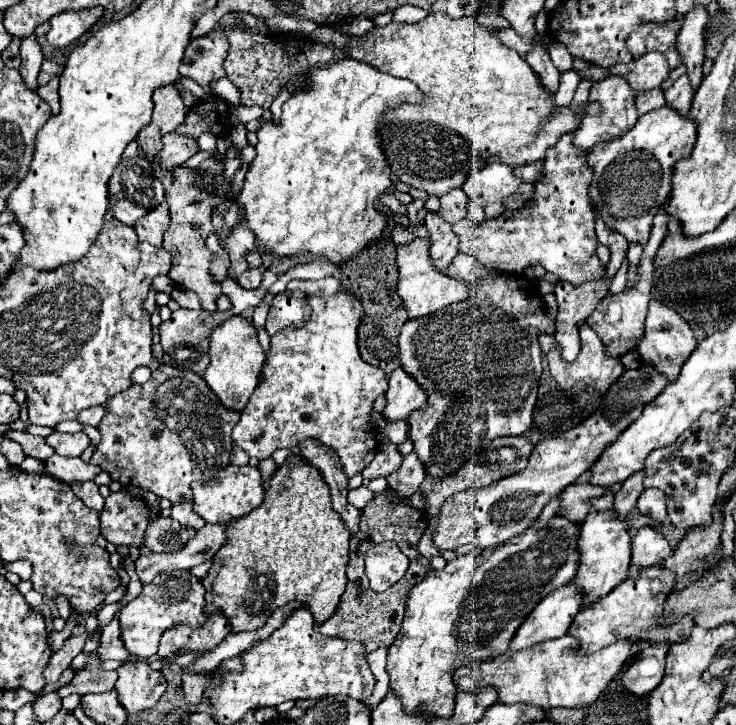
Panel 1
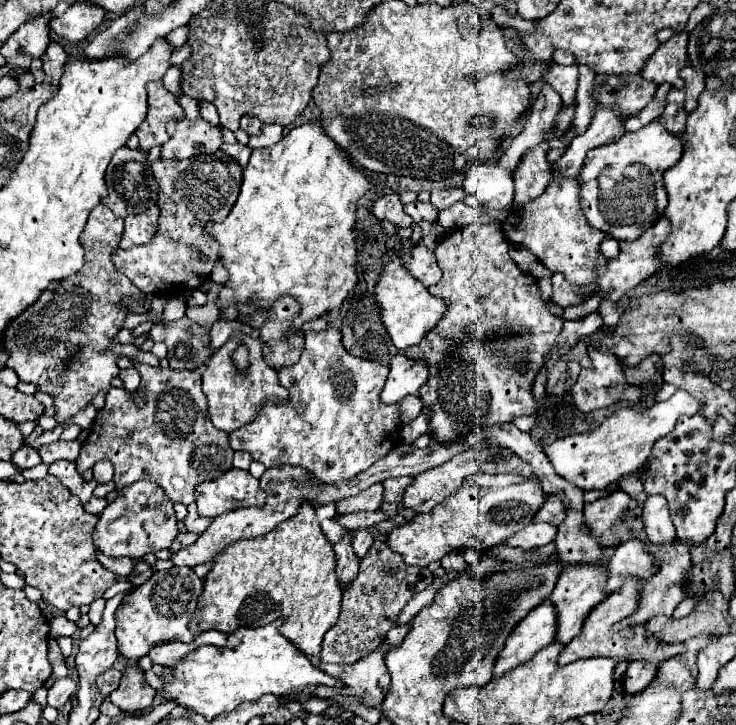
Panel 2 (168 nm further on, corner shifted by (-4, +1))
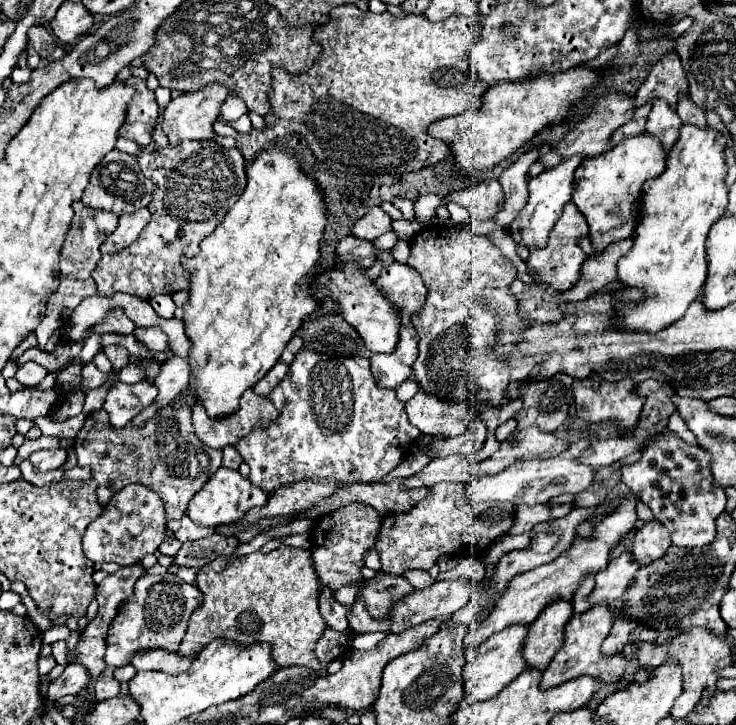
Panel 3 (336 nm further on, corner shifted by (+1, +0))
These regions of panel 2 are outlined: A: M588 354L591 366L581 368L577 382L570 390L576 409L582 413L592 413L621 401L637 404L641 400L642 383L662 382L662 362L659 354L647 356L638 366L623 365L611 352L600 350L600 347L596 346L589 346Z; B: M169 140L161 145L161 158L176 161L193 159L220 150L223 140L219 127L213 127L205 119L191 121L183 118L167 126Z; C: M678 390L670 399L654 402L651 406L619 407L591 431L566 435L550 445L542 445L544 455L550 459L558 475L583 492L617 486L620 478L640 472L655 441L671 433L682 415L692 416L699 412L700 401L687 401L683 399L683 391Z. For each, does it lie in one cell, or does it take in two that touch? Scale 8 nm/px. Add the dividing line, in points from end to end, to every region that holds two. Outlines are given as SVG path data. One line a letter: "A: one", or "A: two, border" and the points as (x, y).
A: two, border (623, 365), (622, 371), (626, 380), (639, 386)
B: one
C: one

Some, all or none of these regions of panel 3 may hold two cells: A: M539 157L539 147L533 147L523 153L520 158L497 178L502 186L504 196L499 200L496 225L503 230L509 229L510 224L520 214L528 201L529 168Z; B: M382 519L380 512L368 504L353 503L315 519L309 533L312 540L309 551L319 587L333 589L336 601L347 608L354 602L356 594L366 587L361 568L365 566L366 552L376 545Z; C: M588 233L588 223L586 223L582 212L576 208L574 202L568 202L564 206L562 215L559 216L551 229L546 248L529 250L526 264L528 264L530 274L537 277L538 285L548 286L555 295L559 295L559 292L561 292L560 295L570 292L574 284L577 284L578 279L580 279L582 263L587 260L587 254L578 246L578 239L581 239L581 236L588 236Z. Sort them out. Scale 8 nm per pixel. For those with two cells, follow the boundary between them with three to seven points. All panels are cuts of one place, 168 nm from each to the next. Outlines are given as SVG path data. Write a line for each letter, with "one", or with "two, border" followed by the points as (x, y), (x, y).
A: one
B: two, border (359, 591), (354, 584), (350, 584), (339, 587), (334, 592)
C: one

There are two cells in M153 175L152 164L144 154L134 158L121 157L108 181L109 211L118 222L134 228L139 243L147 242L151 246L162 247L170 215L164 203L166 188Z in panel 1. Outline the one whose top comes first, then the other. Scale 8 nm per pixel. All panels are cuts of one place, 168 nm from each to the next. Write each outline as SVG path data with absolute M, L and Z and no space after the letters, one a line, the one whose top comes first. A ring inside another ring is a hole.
M144 154L119 159L108 181L109 211L118 222L133 226L136 220L164 202L166 188L153 175L152 164L146 160Z
M161 202L153 208L143 218L135 221L132 226L139 239L139 243L147 242L151 246L162 247L164 234L170 224L170 215L166 203Z

